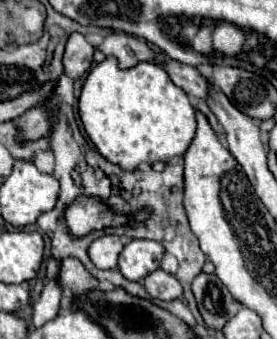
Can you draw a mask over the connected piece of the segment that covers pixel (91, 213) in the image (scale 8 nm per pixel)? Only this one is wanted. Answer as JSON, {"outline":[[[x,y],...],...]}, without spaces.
{"outline":[[[77,197],[75,203],[63,213],[65,225],[73,237],[81,237],[93,229],[103,229],[111,225],[123,225],[127,219],[111,211],[97,197]]]}

